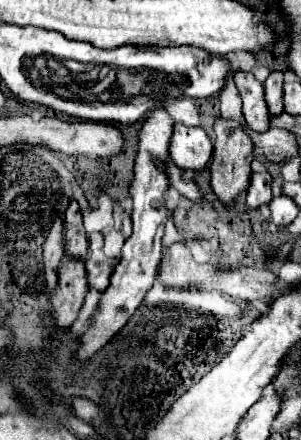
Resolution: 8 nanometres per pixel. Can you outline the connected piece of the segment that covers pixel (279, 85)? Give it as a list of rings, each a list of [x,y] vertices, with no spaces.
[[[271,71],[263,87],[265,87],[265,101],[269,107],[269,113],[279,115],[283,111],[283,73]]]

